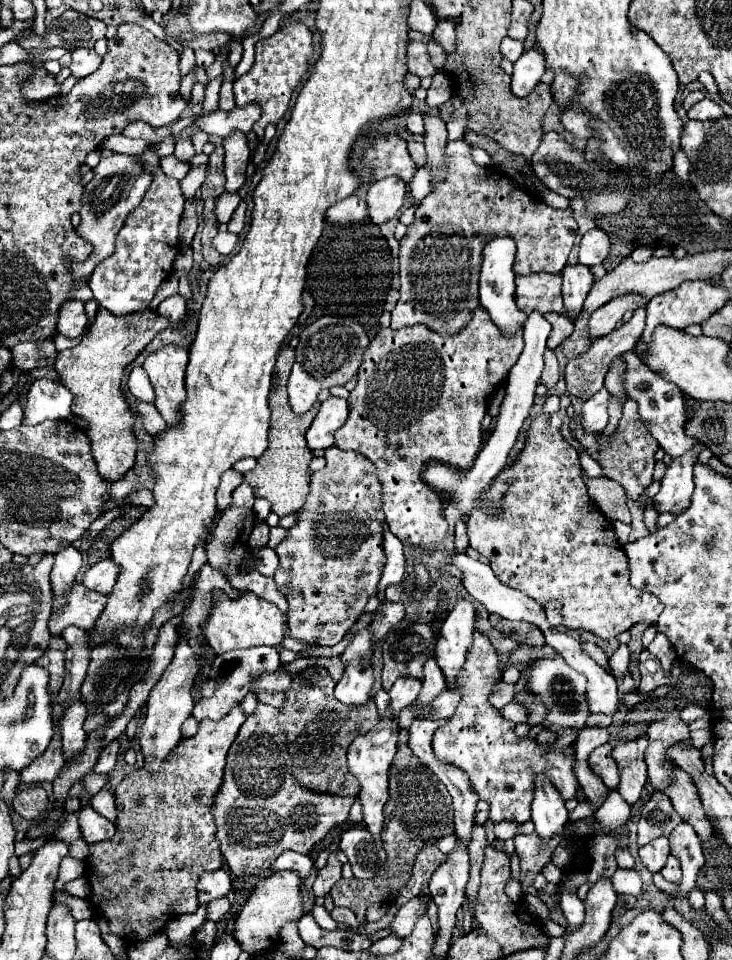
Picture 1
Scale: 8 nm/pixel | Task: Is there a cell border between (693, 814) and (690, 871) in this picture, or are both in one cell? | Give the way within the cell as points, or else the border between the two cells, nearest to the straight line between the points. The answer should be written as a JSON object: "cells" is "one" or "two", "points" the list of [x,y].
{"cells":"two","points":[[682,822],[689,823],[689,825],[691,825],[691,827],[695,829],[702,843]]}

